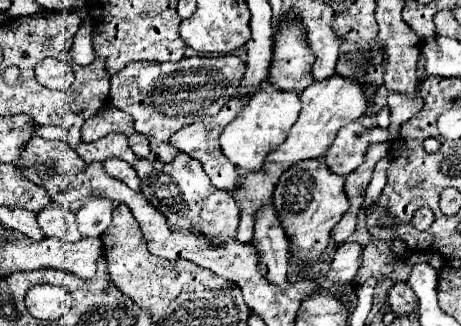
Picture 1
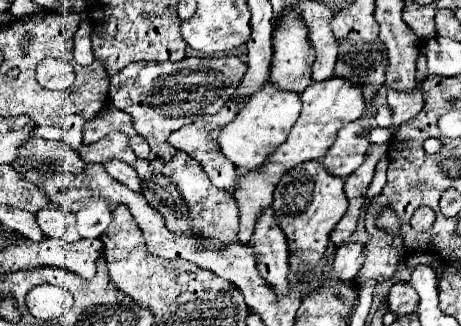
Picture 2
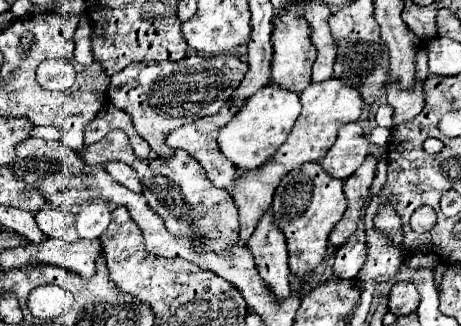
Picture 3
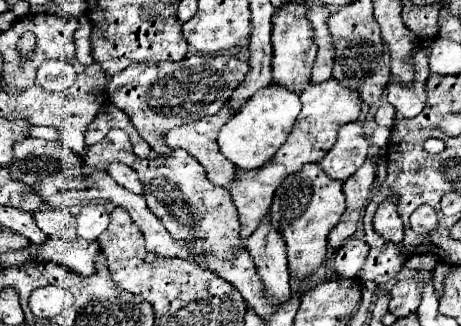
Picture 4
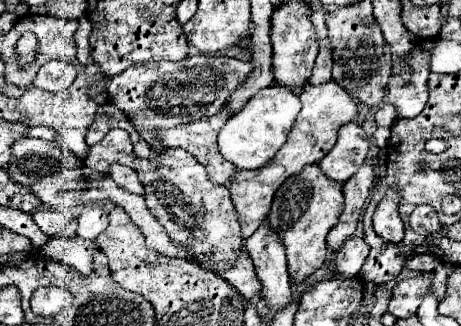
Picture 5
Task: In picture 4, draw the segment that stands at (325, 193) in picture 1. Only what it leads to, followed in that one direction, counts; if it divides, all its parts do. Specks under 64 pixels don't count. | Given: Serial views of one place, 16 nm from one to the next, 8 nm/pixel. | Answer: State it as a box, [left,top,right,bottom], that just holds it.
[270,164,344,280]

